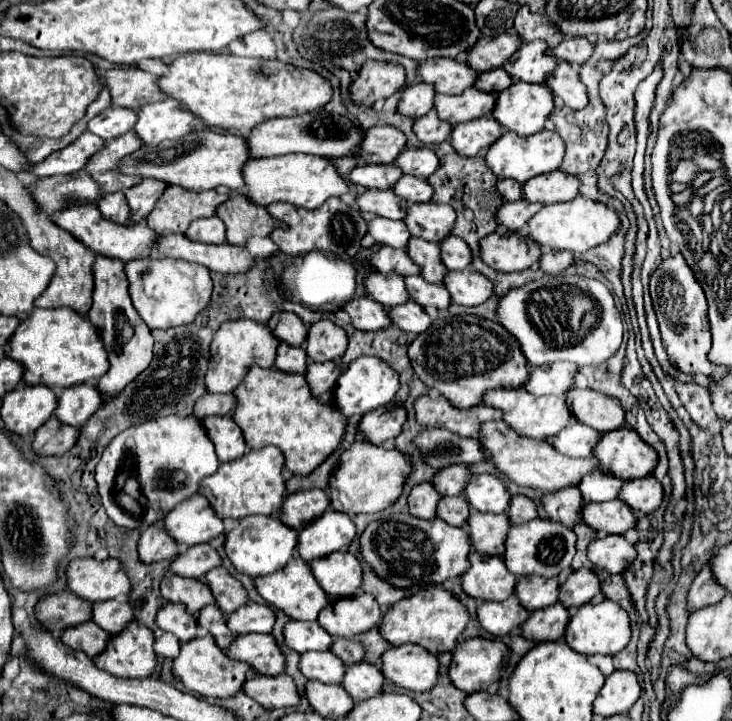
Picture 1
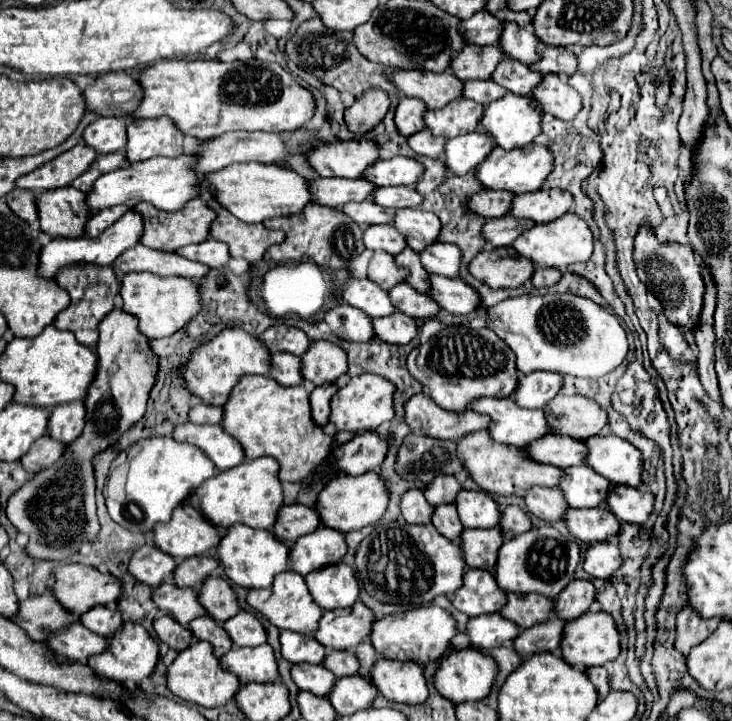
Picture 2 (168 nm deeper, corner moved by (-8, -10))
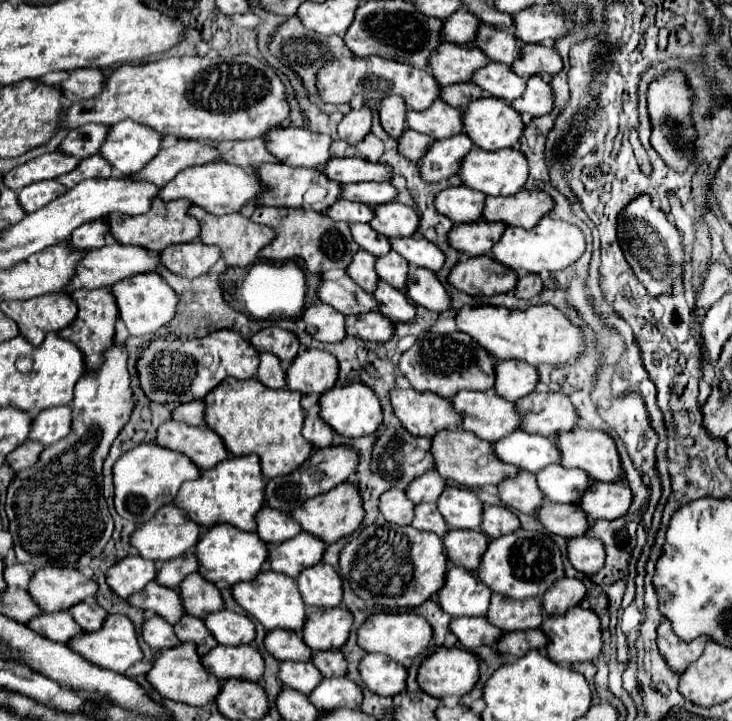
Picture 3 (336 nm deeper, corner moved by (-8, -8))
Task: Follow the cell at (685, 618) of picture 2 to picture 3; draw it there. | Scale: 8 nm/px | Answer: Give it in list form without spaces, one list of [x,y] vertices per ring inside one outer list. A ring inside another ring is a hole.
[[[662,621],[658,627],[658,647],[660,653],[666,657],[668,665],[676,671],[676,673],[684,673],[684,669],[696,661],[706,645],[706,637],[700,637],[696,641],[680,641],[674,633],[672,633],[672,625],[668,625],[668,621]]]

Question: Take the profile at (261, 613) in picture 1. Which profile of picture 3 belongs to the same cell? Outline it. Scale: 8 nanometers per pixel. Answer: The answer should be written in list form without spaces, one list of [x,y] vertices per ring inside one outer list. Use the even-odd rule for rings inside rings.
[[[224,609],[220,613],[212,613],[204,623],[220,645],[248,645],[256,637],[254,623],[246,615],[234,611]]]

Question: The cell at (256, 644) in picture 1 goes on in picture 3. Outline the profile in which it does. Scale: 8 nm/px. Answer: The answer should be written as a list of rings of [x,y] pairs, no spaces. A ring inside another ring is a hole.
[[[218,645],[216,649],[212,649],[202,657],[202,665],[220,681],[232,677],[260,681],[264,675],[264,659],[254,645],[238,645],[238,647]]]

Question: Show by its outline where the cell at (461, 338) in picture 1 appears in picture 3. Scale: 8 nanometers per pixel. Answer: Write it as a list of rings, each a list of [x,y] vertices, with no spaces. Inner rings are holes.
[[[460,331],[448,335],[422,335],[406,353],[402,353],[398,367],[416,391],[430,391],[444,399],[452,399],[462,389],[488,391],[496,383],[496,357]]]

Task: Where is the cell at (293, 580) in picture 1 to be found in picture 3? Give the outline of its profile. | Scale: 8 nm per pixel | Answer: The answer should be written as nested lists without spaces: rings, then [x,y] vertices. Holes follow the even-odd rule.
[[[272,569],[262,571],[254,581],[246,581],[232,587],[234,599],[254,617],[258,619],[266,631],[270,629],[288,629],[288,631],[300,631],[300,625],[304,625],[304,601],[300,601],[300,591],[296,589],[296,579],[288,577],[284,573],[276,573]]]

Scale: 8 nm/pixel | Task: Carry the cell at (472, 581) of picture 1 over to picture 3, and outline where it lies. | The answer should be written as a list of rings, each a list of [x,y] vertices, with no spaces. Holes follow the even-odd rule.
[[[450,567],[446,583],[440,589],[440,607],[452,617],[484,617],[488,613],[492,591],[476,581],[476,573]]]

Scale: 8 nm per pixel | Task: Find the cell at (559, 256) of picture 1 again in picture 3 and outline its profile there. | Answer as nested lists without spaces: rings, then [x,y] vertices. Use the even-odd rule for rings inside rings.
[[[528,273],[528,275],[520,277],[518,285],[516,285],[516,291],[518,291],[518,297],[532,299],[534,295],[538,295],[542,291],[542,279],[540,279],[540,275]]]

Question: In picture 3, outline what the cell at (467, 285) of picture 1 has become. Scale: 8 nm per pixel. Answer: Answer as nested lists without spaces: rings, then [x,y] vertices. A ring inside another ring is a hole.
[[[420,267],[410,269],[406,295],[412,303],[422,305],[436,313],[450,309],[450,297],[440,279],[436,277],[436,273],[430,269],[420,269]]]

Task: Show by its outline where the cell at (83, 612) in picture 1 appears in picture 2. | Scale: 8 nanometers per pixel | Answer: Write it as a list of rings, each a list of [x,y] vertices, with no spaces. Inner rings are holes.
[[[46,593],[18,601],[18,611],[10,619],[20,625],[32,641],[46,641],[46,635],[52,631],[78,621],[78,617],[66,613],[64,607],[60,607],[60,603],[56,603],[56,599]]]

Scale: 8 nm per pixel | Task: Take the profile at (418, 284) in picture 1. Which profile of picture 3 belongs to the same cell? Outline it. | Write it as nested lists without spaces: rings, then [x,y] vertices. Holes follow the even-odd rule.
[[[380,281],[378,289],[374,291],[374,297],[378,301],[378,311],[388,317],[390,321],[412,321],[416,317],[416,307],[408,297],[404,297],[404,291],[392,289],[388,283]]]

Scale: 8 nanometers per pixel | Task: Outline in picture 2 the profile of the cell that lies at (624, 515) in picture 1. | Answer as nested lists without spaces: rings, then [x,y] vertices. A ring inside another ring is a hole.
[[[606,507],[566,509],[564,523],[572,537],[588,545],[616,535],[616,529],[620,527],[620,521]]]

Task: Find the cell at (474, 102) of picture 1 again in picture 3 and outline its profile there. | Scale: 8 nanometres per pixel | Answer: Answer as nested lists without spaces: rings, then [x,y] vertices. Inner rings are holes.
[[[438,99],[424,111],[408,111],[408,127],[436,139],[452,137],[464,129],[464,125],[460,125],[460,113],[462,109],[454,109],[452,105]]]

